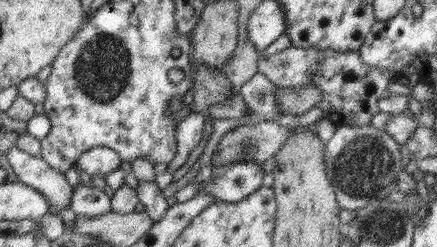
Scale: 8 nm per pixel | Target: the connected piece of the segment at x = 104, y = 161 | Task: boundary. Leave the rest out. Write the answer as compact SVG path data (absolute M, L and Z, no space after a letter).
M97 146L83 152L74 166L87 172L89 176L105 177L110 172L119 169L121 162L121 158L113 149Z

